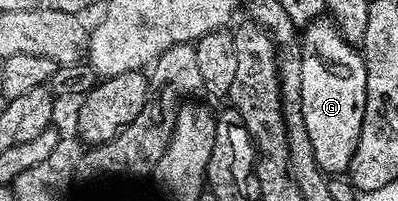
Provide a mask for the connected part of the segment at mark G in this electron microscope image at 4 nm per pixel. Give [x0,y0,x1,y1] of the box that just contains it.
[302,20,366,176]

